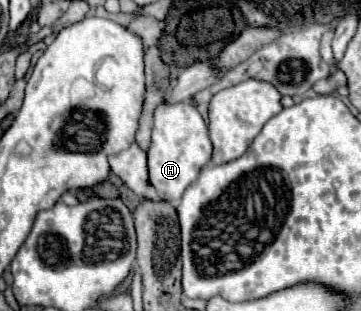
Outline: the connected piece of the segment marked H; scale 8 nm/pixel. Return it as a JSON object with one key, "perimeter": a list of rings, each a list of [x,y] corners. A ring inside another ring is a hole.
{"perimeter":[[[162,101],[154,111],[152,143],[148,149],[148,177],[162,199],[178,201],[182,191],[198,177],[198,171],[210,161],[212,143],[208,137],[208,127],[198,109],[188,103],[168,103]]]}

